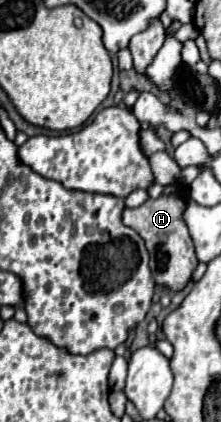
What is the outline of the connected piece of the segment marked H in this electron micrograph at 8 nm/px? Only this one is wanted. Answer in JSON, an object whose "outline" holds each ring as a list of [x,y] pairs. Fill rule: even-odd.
{"outline":[[[175,191],[171,195],[161,195],[159,199],[147,199],[137,209],[123,209],[123,223],[131,229],[137,229],[141,239],[145,241],[145,247],[149,251],[149,267],[153,273],[155,283],[169,287],[171,291],[181,291],[197,267],[195,257],[195,245],[189,237],[187,225],[183,221],[185,213],[185,193]]]}

